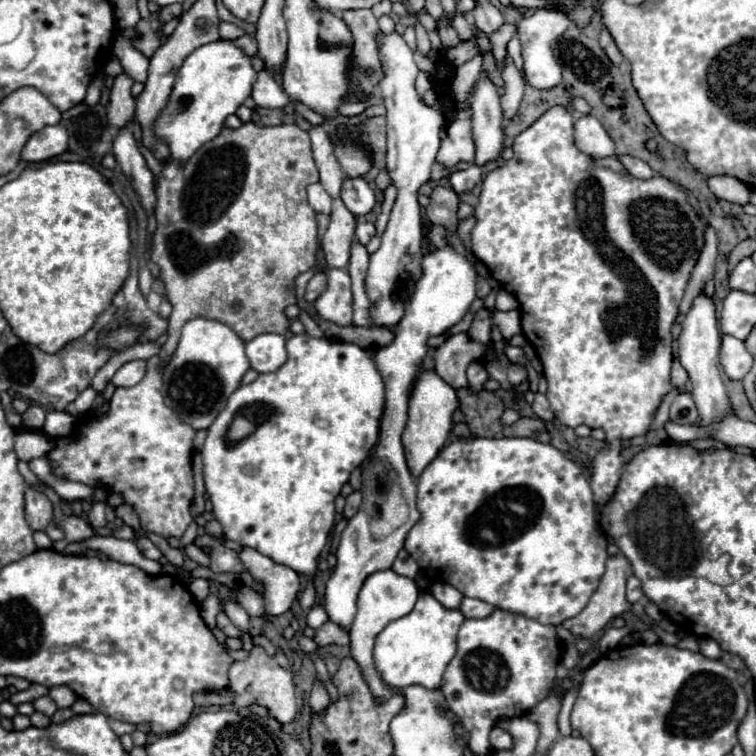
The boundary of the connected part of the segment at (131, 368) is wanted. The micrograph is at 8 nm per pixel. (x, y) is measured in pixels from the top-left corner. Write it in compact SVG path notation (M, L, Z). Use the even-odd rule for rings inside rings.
M129 361L125 363L111 379L115 387L133 387L137 385L147 373L147 363L145 361Z

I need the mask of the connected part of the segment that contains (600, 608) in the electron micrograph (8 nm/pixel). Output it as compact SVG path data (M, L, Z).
M619 555L617 557L609 557L607 565L605 565L605 573L603 573L603 577L599 581L599 587L591 595L587 607L579 615L563 621L563 627L569 629L579 639L591 639L591 637L599 635L609 625L609 621L613 621L613 617L619 617L621 613L629 611L631 603L625 599L625 581L627 581L627 575L629 575L629 561L625 557L619 557Z

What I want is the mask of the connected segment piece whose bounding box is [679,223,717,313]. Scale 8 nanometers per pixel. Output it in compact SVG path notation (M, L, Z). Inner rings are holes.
M705 223L705 243L703 243L703 249L699 253L697 265L693 267L685 297L679 305L679 313L687 313L687 307L691 305L691 295L695 295L695 291L699 291L699 287L705 287L707 279L713 277L715 257L717 257L717 235L715 235L715 229L709 223Z

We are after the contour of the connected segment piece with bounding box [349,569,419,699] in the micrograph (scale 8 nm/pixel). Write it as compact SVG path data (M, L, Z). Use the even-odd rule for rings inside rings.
M385 569L385 571L377 571L375 575L369 575L359 591L359 599L357 599L357 615L353 619L353 625L349 629L349 635L351 635L351 657L363 667L363 673L367 675L367 683L373 691L373 695L377 699L387 699L391 693L389 689L383 685L379 673L375 671L375 665L373 665L373 659L371 659L371 651L373 651L373 643L375 643L375 637L395 619L401 619L405 615L409 615L417 603L417 597L419 597L419 587L413 579L409 577L403 577L403 575L397 575L395 571L391 569Z

